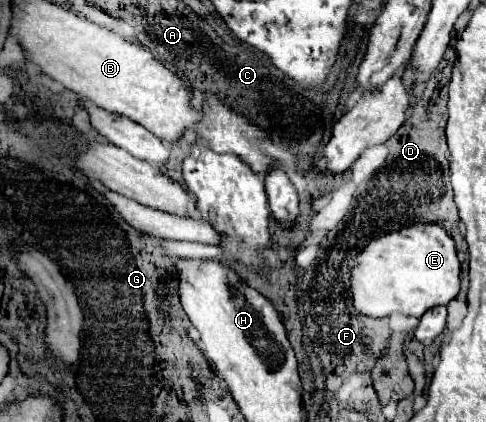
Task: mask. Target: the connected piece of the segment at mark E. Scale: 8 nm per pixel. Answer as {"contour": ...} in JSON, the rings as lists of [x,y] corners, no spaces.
{"contour":[[[414,225],[404,227],[400,231],[394,231],[390,235],[384,235],[382,239],[374,239],[364,251],[356,257],[356,269],[352,269],[352,295],[354,295],[354,307],[370,317],[388,317],[392,313],[404,313],[412,317],[420,317],[420,325],[414,331],[414,337],[430,345],[446,327],[446,307],[452,299],[456,299],[460,293],[460,261],[456,257],[454,241],[452,237],[438,225]]]}

